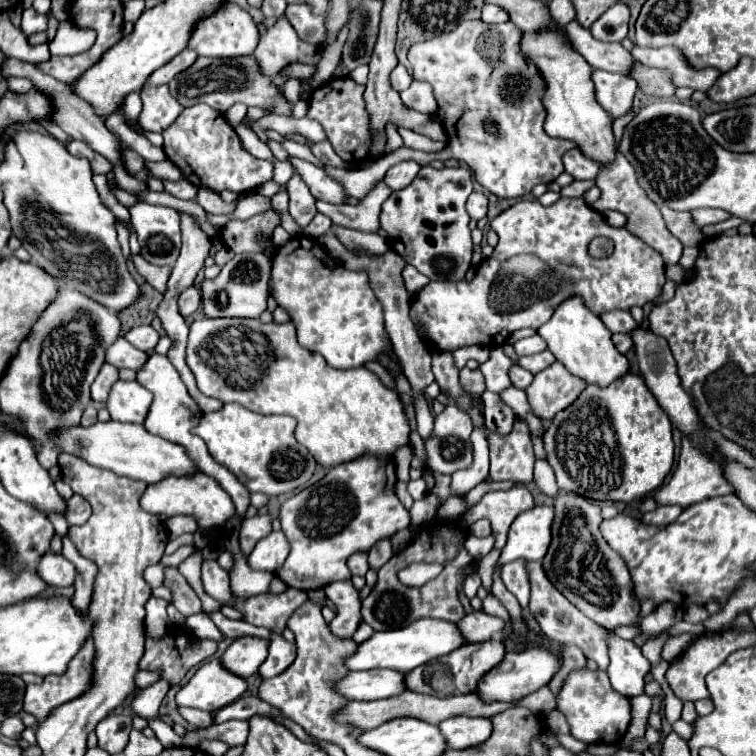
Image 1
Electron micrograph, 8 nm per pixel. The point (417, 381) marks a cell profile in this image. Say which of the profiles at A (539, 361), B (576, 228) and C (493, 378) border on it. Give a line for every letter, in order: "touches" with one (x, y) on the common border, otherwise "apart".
A: apart
B: touches (410, 315)
C: apart

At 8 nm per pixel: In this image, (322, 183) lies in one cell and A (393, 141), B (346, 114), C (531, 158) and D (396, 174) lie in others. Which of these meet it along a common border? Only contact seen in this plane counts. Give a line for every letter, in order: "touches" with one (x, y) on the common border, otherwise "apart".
A: apart
B: apart
C: touches (336, 180)
D: apart

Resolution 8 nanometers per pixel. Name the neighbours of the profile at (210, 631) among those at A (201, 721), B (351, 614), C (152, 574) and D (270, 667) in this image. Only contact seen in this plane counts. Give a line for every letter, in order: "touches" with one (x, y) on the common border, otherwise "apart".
A: apart
B: apart
C: apart
D: apart

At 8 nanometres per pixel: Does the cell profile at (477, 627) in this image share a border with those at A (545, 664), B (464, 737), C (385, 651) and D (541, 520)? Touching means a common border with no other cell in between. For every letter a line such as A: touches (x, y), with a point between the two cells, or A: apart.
A: apart
B: apart
C: touches (459, 633)
D: apart

